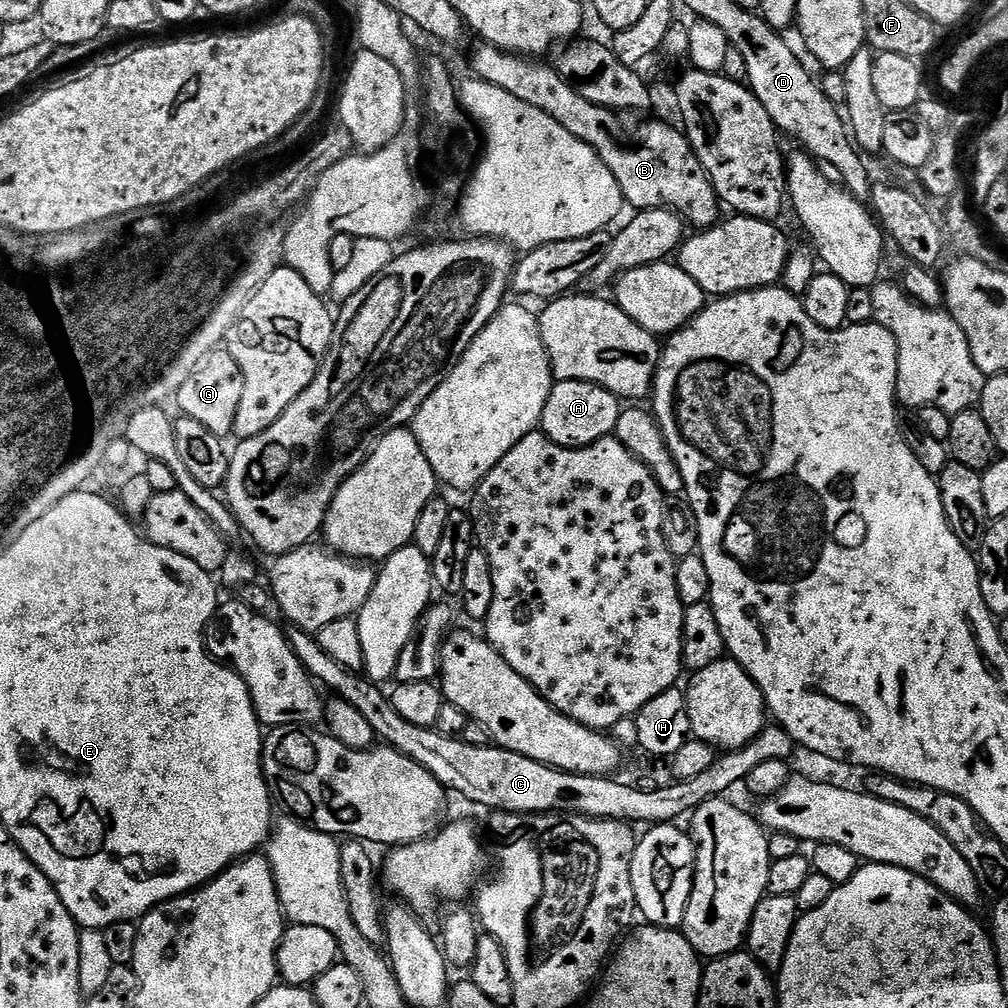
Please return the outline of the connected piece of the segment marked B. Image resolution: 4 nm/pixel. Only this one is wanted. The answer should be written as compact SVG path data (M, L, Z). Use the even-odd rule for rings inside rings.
M481 43L479 47L472 52L472 68L476 71L473 72L475 79L485 80L488 84L498 86L502 90L514 94L514 98L522 98L522 102L550 114L550 118L554 118L554 122L558 122L558 126L562 126L570 134L574 134L574 138L586 142L586 146L593 148L598 154L598 158L602 158L602 162L606 162L606 170L610 170L610 174L614 174L627 203L634 205L639 210L671 208L672 211L679 212L691 227L693 224L692 228L696 230L708 229L721 219L720 198L717 196L702 162L698 162L698 154L694 154L687 136L679 127L671 128L670 125L663 124L660 120L652 120L644 128L644 144L627 144L624 141L624 128L620 125L621 117L611 108L603 108L594 102L586 102L586 98L582 98L582 94L575 92L560 77L559 72L551 63L540 64L544 62L536 58L521 58L513 53L504 52L493 44Z

